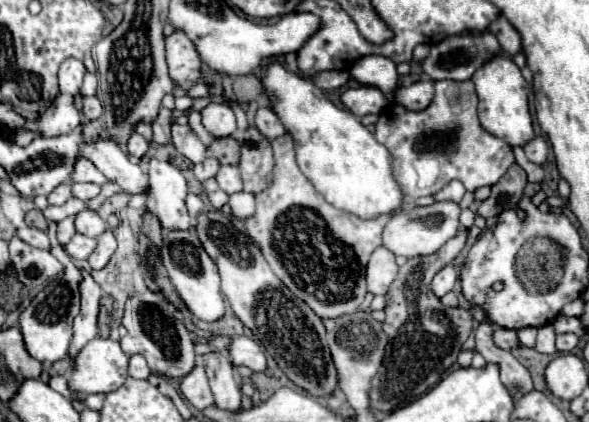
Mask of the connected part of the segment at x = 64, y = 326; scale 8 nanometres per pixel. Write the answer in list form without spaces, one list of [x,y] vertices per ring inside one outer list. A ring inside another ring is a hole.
[[[50,223],[48,236],[51,243],[51,254],[65,266],[65,274],[59,282],[55,282],[55,284],[47,286],[45,290],[41,290],[19,316],[19,328],[21,328],[21,334],[23,334],[25,348],[39,362],[57,362],[57,360],[65,358],[65,354],[69,350],[71,336],[73,336],[71,324],[73,324],[73,318],[77,316],[77,310],[79,310],[77,282],[81,280],[81,272],[73,264],[73,258],[69,258],[69,254],[65,254],[63,246],[57,242],[56,230],[57,224]]]

